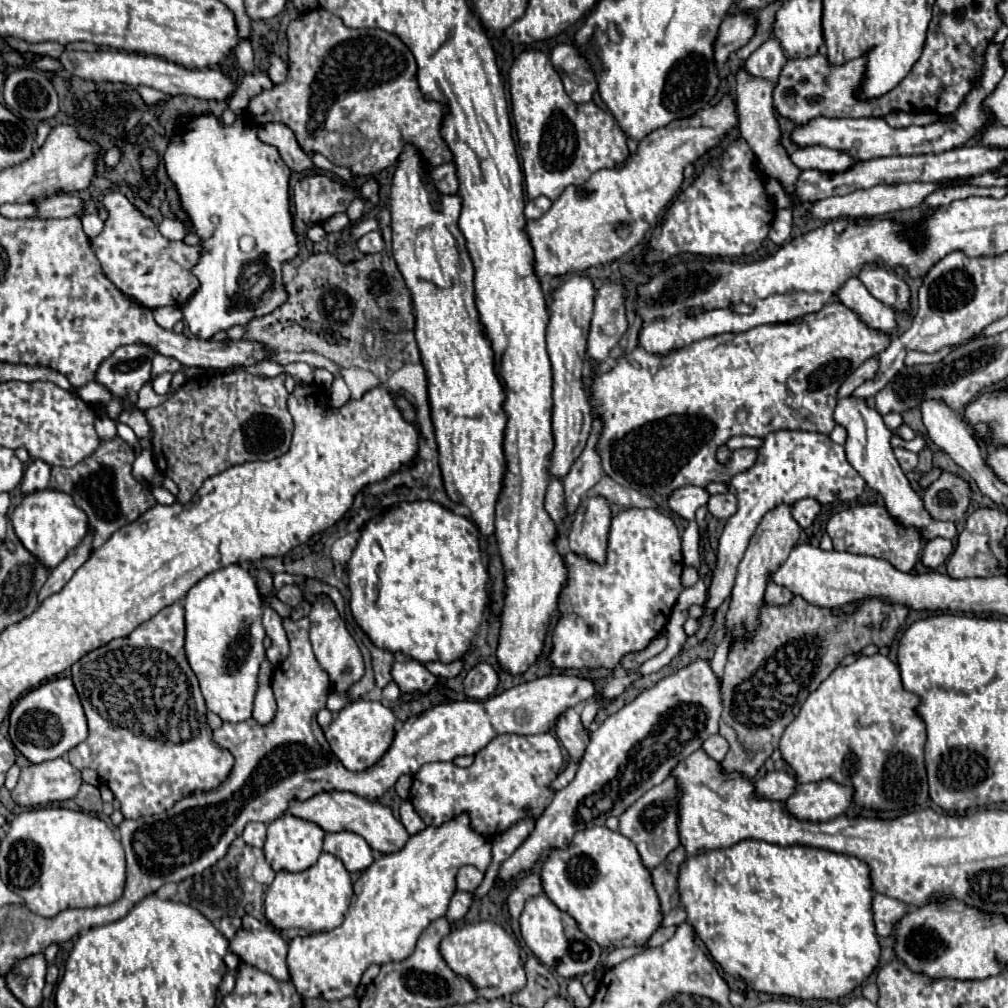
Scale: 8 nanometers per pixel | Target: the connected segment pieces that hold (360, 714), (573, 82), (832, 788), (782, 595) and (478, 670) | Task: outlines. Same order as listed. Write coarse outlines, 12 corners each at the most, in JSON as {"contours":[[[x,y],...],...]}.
{"contours":[[[349,702],[325,730],[347,770],[389,750],[397,716],[383,702]],[[573,44],[555,46],[551,62],[573,102],[589,102],[595,74]],[[833,780],[797,784],[785,800],[799,820],[827,822],[851,804]],[[769,582],[765,602],[783,606],[793,594],[787,588]],[[489,664],[467,672],[463,690],[473,700],[495,692],[497,672]]]}

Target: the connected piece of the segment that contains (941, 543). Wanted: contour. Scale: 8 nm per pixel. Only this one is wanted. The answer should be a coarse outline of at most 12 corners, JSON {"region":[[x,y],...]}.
{"region":[[947,538],[929,540],[923,546],[925,568],[941,566],[953,552]]}

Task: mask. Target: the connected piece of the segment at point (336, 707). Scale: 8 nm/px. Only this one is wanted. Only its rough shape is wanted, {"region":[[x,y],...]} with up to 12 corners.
{"region":[[331,692],[327,710],[339,712],[349,702],[347,694]]}

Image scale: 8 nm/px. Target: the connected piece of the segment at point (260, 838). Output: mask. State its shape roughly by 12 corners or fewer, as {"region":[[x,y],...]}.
{"region":[[249,822],[241,838],[249,846],[263,848],[267,826]]}

